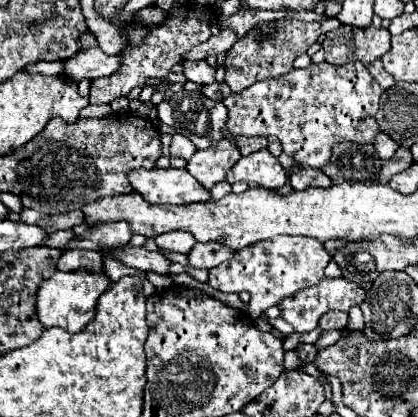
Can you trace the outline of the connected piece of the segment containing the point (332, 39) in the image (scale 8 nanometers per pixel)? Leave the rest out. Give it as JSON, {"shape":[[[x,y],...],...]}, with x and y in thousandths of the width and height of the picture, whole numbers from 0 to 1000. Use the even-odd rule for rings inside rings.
{"shape":[[[813,62],[809,72],[780,82],[770,115],[780,125],[780,149],[799,158],[818,158],[847,144],[880,158],[885,144],[900,144],[928,125],[933,77],[923,67],[895,62],[876,67]]]}

